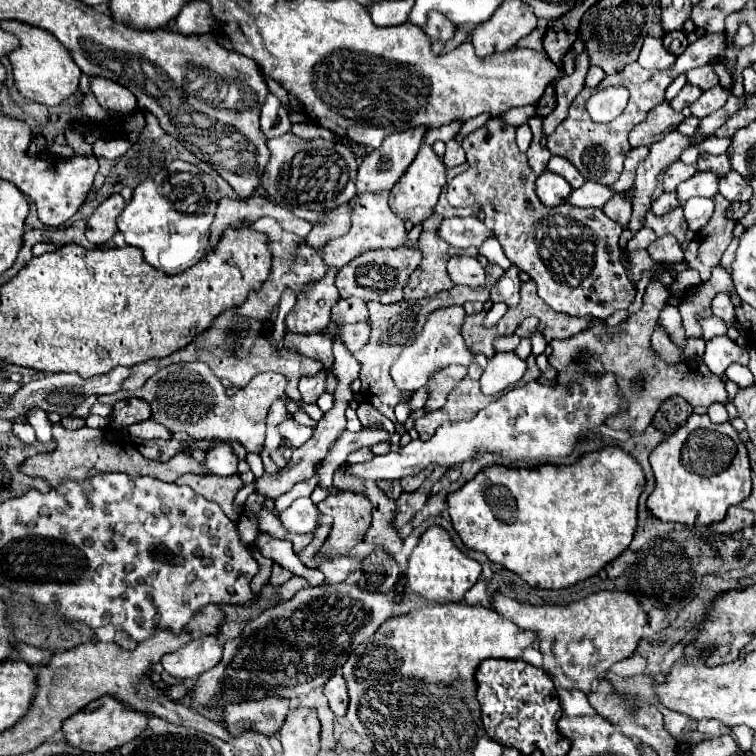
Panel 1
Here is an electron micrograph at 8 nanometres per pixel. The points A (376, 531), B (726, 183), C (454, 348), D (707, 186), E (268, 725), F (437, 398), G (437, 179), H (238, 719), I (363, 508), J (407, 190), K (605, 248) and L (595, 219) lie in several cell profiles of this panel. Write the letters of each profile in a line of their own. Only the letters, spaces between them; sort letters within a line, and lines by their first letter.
A
B
C
D
E H
F
G J
I
K L

